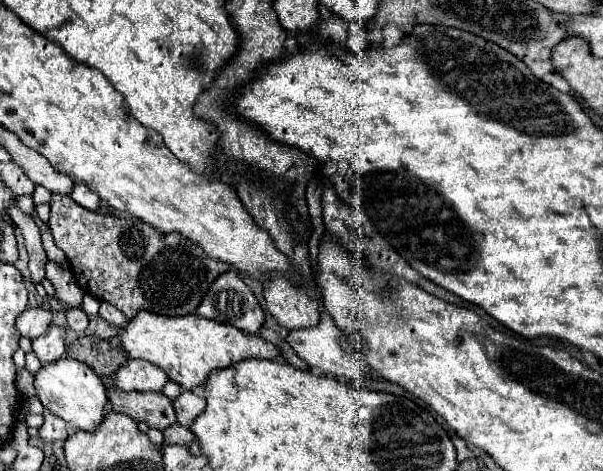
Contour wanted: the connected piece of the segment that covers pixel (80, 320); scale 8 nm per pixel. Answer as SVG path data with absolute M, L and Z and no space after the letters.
M70 308L70 310L66 310L66 318L68 318L68 326L70 326L74 332L78 332L78 334L82 334L82 332L88 328L88 316L86 316L86 312L80 310L80 308Z

